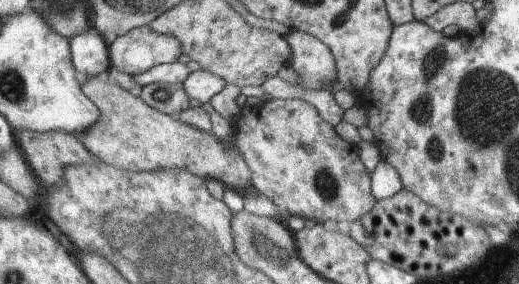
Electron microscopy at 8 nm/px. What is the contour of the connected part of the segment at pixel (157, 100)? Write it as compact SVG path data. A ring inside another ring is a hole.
M150 83L146 85L141 97L154 109L179 117L190 108L190 98L184 83Z

